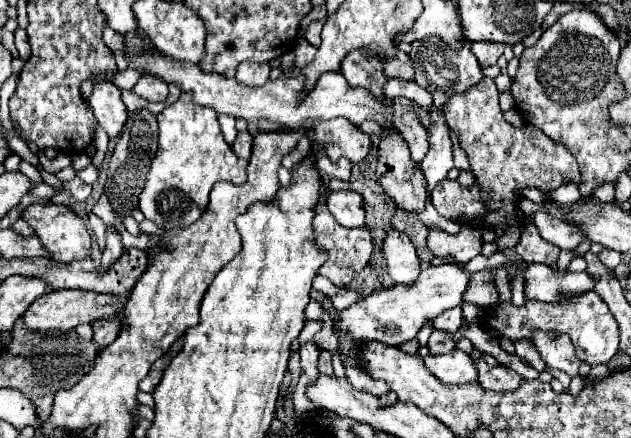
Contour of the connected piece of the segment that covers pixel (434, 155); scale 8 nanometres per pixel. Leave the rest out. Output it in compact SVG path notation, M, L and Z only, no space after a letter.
M430 108L430 120L434 124L430 126L428 132L428 142L430 150L420 162L422 172L428 180L428 192L446 178L448 170L454 166L452 162L452 142L450 142L450 126L446 124L444 108Z

